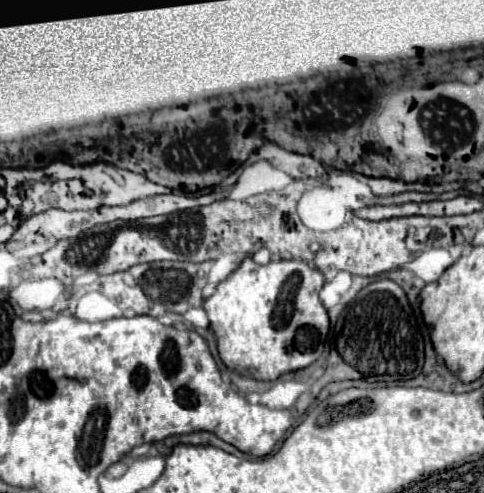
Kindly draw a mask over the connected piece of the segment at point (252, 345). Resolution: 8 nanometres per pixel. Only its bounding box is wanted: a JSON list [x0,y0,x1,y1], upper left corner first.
[203,257,329,381]

